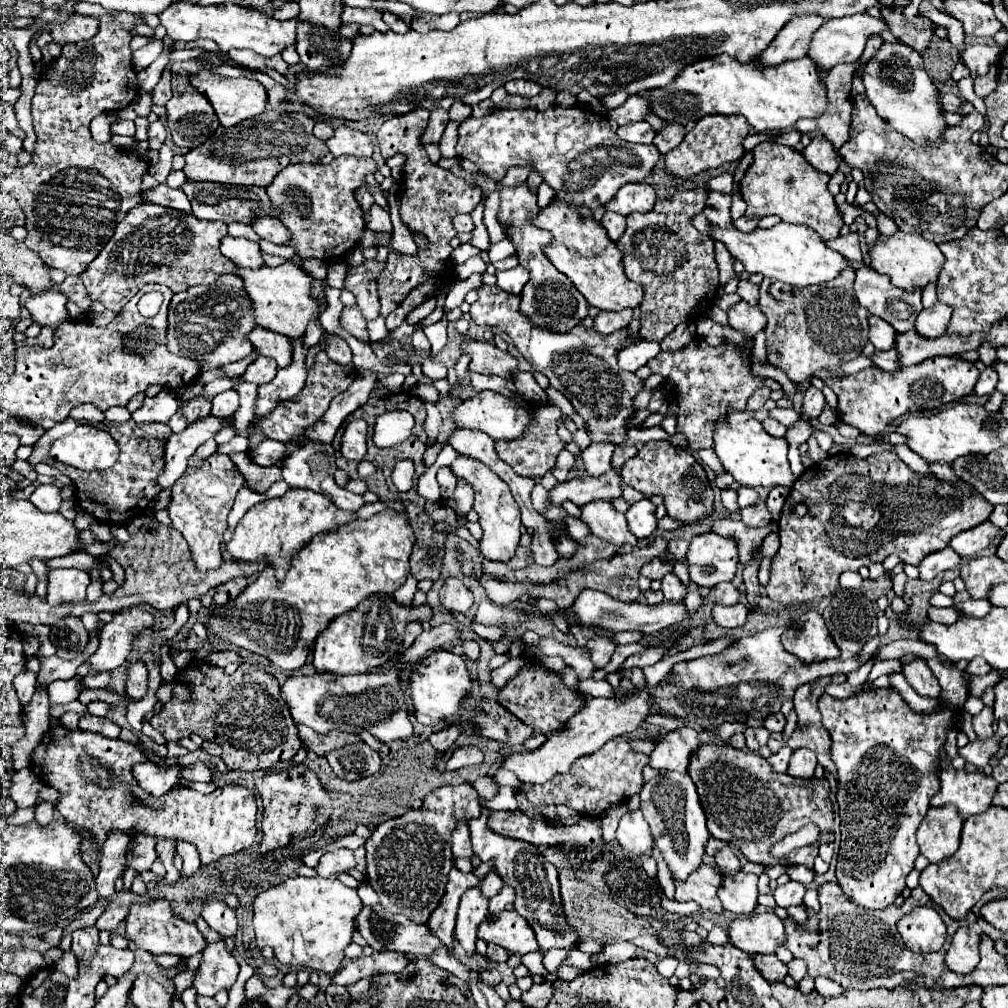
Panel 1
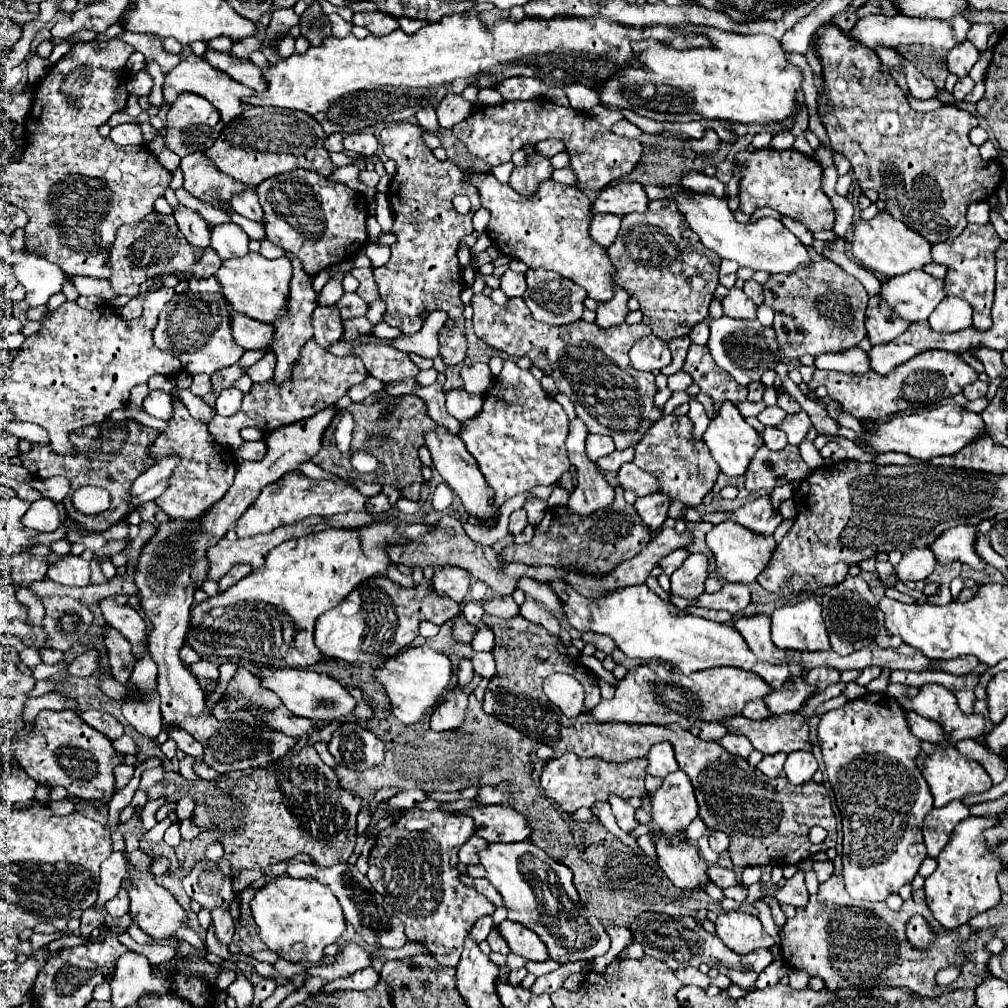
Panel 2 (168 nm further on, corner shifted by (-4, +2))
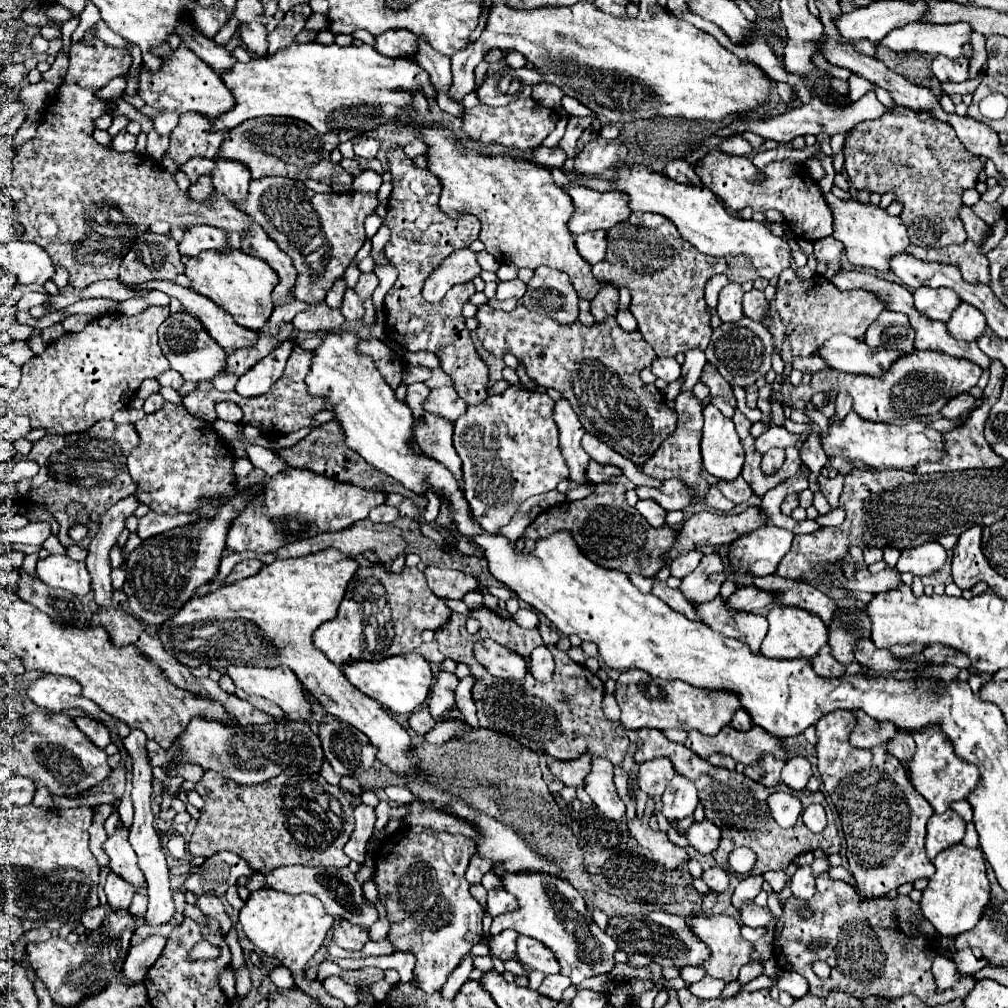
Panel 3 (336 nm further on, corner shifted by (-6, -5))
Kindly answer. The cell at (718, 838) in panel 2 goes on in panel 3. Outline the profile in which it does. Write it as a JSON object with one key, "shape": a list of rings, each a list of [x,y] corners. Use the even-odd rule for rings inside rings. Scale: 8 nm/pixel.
{"shape":[[[704,819],[700,825],[692,825],[688,829],[688,845],[694,847],[698,853],[702,855],[710,855],[716,851],[718,843],[720,843],[720,829],[710,823],[708,819]]]}

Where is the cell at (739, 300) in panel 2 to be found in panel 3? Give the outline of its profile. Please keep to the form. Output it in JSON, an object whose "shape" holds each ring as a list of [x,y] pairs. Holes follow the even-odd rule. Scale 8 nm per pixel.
{"shape":[[[730,283],[726,285],[720,295],[718,295],[718,315],[724,323],[732,323],[732,321],[740,321],[744,317],[742,311],[742,297],[744,291],[738,283]]]}

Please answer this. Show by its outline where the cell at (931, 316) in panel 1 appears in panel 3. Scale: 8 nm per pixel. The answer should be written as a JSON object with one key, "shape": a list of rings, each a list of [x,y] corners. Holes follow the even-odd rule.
{"shape":[[[964,301],[952,311],[946,325],[948,325],[948,333],[954,339],[964,339],[964,341],[974,341],[986,327],[984,315],[974,305]]]}

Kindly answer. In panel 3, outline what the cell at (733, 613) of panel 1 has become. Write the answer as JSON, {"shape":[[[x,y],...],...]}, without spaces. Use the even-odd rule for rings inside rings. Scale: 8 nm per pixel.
{"shape":[[[654,579],[654,589],[652,589],[654,595],[658,595],[666,605],[670,605],[674,611],[686,615],[690,621],[702,621],[698,611],[696,611],[696,605],[694,603],[688,603],[678,589],[670,589],[666,583],[660,583]]]}

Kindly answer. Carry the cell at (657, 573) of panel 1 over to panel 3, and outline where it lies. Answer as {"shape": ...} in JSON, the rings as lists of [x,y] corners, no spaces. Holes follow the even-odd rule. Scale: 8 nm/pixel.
{"shape":[[[692,551],[692,555],[684,555],[684,557],[680,557],[680,559],[674,559],[674,561],[670,563],[670,573],[672,573],[672,577],[684,579],[684,575],[692,573],[692,571],[698,567],[700,559],[702,559],[702,553],[700,553],[700,551]]]}

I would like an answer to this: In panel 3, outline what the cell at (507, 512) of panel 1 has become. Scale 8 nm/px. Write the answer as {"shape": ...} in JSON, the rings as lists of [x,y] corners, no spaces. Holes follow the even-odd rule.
{"shape":[[[424,413],[414,427],[414,441],[418,443],[420,451],[426,457],[442,463],[456,477],[460,487],[464,485],[462,461],[454,449],[452,423],[448,423],[448,419],[440,419],[440,415]]]}

